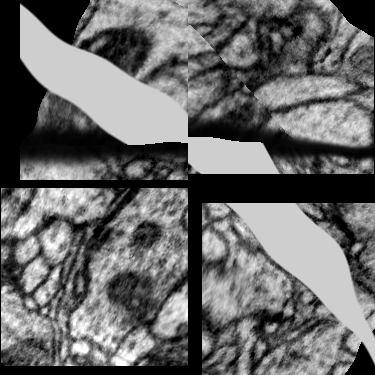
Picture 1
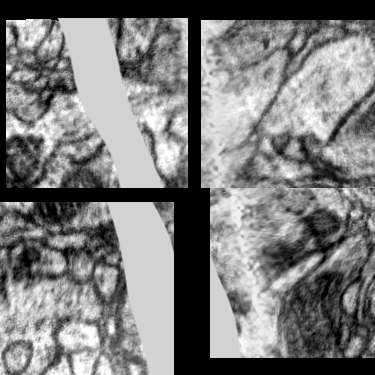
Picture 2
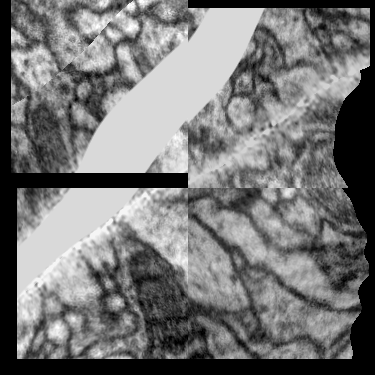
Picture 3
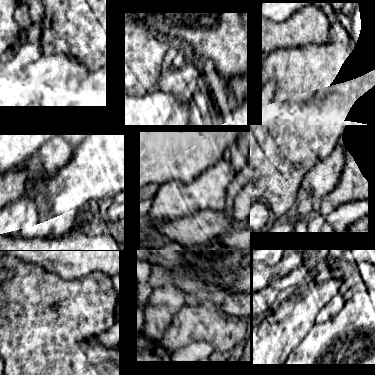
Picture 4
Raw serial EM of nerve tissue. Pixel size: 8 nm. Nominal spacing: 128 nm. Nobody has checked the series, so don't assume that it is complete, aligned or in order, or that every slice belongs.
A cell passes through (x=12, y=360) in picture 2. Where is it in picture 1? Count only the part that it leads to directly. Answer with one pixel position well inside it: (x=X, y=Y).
(x=9, y=207)

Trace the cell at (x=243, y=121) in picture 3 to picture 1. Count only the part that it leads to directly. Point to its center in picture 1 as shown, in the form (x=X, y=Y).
(x=179, y=317)

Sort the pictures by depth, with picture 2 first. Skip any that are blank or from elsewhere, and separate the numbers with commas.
2, 1, 3, 4

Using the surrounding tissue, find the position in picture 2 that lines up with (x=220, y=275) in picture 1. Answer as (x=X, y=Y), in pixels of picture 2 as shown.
(x=289, y=211)

